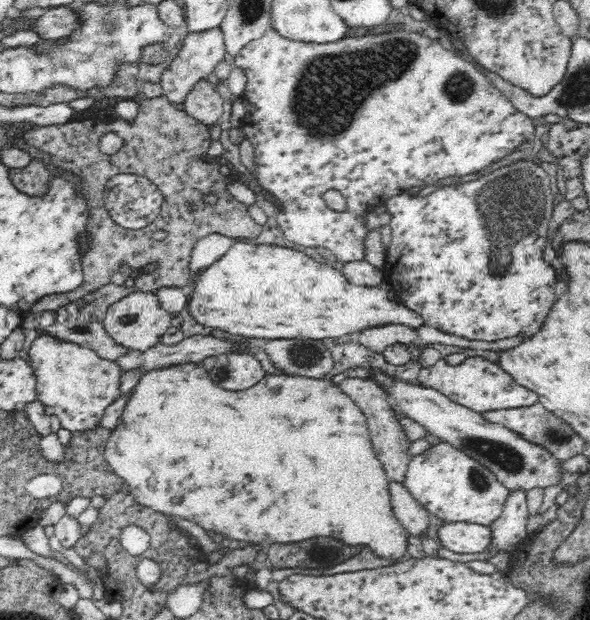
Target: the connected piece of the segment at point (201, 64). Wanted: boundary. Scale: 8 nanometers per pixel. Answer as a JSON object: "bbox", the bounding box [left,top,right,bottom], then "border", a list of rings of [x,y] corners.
{"bbox":[161,26,227,103],"border":[[[216,26],[209,30],[199,32],[188,32],[184,37],[181,51],[174,59],[170,67],[166,69],[161,77],[163,96],[172,103],[185,103],[186,97],[191,89],[211,72],[227,55],[226,42],[224,41],[224,30],[222,26]]]}

